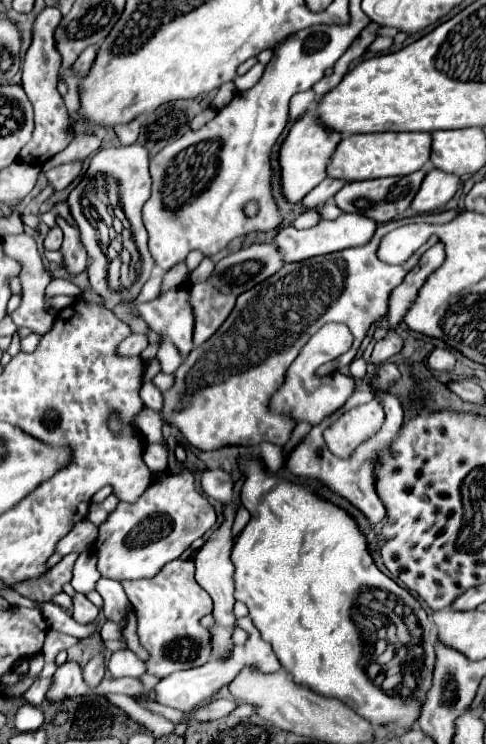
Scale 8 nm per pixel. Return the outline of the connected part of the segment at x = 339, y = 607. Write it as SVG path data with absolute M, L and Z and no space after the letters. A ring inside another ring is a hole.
M241 455L239 471L245 477L239 499L251 513L251 521L237 537L231 553L235 565L235 599L247 605L253 625L273 647L283 669L291 673L295 683L307 685L323 697L335 697L351 705L373 725L393 723L411 727L417 721L419 703L423 703L423 695L431 687L431 669L425 667L435 663L431 643L433 623L421 603L377 569L369 555L365 535L345 509L329 503L305 483L291 483L271 475L263 459L255 455ZM361 587L379 587L397 595L419 619L425 659L409 705L407 699L389 697L377 689L361 667L363 640L351 619L351 609Z

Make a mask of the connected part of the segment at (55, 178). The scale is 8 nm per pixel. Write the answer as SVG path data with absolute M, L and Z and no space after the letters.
M67 163L51 171L45 171L45 177L47 177L47 183L53 185L55 191L61 191L79 175L79 171L81 171L81 163Z

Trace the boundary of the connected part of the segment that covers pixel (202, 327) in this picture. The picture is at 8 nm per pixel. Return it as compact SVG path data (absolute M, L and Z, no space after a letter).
M195 283L191 287L191 305L195 311L195 347L203 345L229 317L235 307L235 295L225 295L211 283Z

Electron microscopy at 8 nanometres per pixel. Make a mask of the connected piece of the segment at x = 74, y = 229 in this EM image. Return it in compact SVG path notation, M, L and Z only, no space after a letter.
M57 217L57 225L63 229L63 245L61 245L61 251L63 251L63 257L65 257L65 269L69 273L81 273L87 269L87 251L85 251L85 245L81 241L81 231L77 225L69 223L67 219L63 217Z

